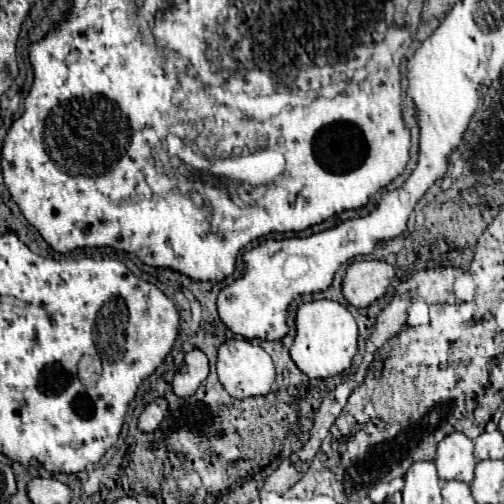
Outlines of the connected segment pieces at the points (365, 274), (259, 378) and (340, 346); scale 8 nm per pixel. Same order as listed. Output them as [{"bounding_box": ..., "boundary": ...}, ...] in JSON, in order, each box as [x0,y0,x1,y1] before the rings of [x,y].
[{"bounding_box":[343,261,395,307],"boundary":[[[355,261],[343,279],[343,295],[353,307],[369,307],[381,299],[391,281],[395,279],[395,269],[385,261]]]},{"bounding_box":[217,339,275,399],"boundary":[[[231,339],[219,347],[217,373],[219,373],[221,385],[227,389],[227,393],[237,399],[267,395],[267,393],[271,393],[271,385],[275,381],[275,365],[273,365],[271,357],[263,351],[263,347],[259,347],[257,343],[247,341],[247,339]]]},{"bounding_box":[291,299,357,379],"boundary":[[[327,299],[303,303],[297,309],[297,335],[291,347],[291,359],[305,375],[313,379],[335,377],[351,367],[357,353],[357,339],[357,323],[341,303]]]}]

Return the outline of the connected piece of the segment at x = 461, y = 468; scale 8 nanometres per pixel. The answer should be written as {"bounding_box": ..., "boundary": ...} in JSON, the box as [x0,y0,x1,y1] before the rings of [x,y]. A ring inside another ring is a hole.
{"bounding_box":[435,433,477,483],"boundary":[[[463,433],[447,435],[439,443],[437,459],[435,459],[439,479],[443,481],[457,479],[463,483],[471,483],[475,465],[477,459],[473,457],[473,441]]]}

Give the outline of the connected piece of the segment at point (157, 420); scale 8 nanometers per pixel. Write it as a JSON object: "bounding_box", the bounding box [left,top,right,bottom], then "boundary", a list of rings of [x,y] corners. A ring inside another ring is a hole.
{"bounding_box":[139,397,167,433],"boundary":[[[163,397],[151,401],[151,403],[143,409],[143,413],[141,413],[141,417],[139,417],[139,429],[145,431],[145,433],[155,431],[155,429],[161,425],[165,413],[167,413],[167,401],[165,401]]]}

